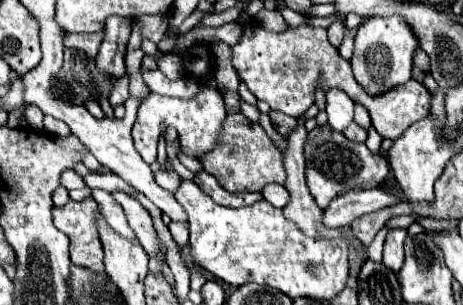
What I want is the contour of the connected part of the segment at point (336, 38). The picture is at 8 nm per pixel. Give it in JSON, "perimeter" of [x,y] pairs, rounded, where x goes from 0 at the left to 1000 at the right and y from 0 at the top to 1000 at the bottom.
{"perimeter":[[[715,79],[711,92],[711,138],[724,151],[724,157],[732,157],[732,144],[737,144],[737,131],[741,131],[741,111],[745,111],[745,85],[737,85],[737,79]]]}

